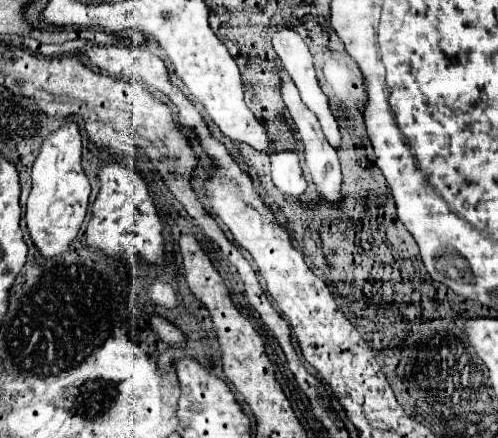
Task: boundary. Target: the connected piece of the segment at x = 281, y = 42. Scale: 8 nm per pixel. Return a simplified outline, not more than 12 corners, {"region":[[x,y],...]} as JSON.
{"region":[[299,33],[273,35],[281,65],[335,149],[341,143],[313,57]]}

